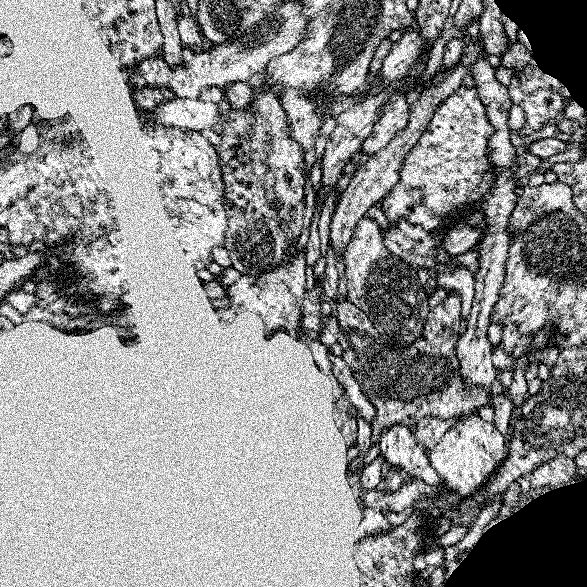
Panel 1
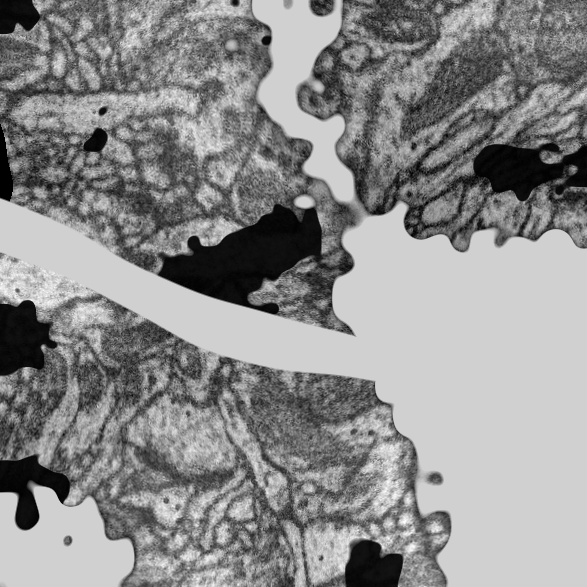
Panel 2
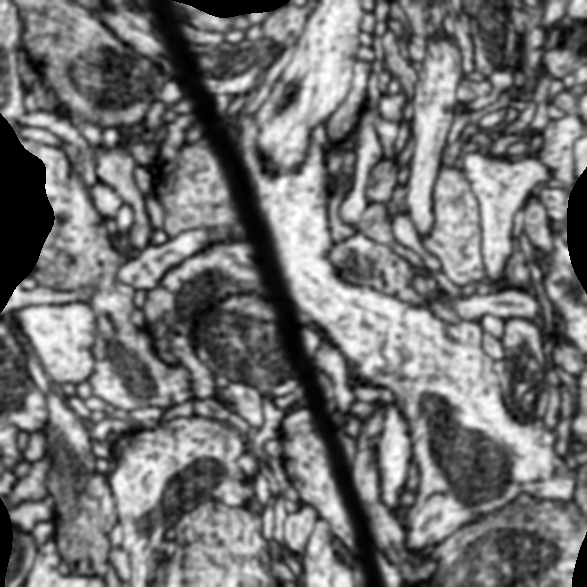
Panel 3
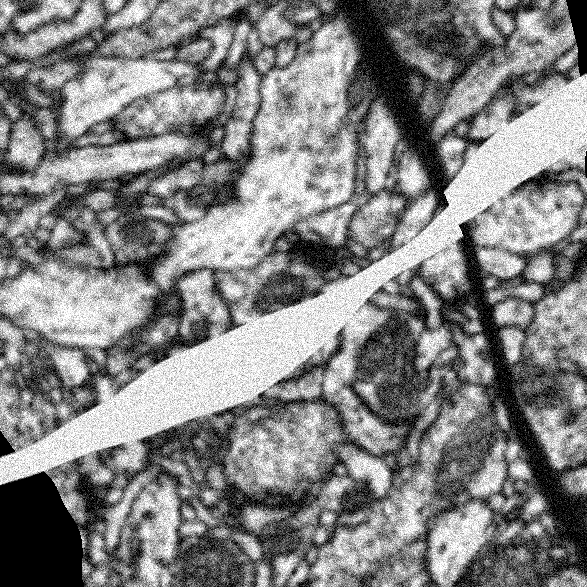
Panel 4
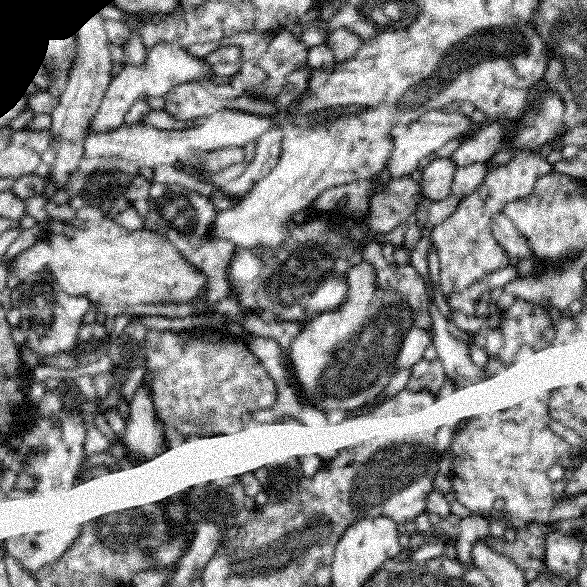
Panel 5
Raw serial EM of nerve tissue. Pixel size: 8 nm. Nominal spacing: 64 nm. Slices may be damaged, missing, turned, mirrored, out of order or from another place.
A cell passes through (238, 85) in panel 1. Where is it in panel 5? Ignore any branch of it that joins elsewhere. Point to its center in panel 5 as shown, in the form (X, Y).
(347, 45)

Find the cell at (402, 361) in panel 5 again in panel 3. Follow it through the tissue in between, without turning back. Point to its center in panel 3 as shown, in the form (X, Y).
(248, 401)

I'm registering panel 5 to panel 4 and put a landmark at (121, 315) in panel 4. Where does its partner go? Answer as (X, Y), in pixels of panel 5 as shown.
(133, 278)

